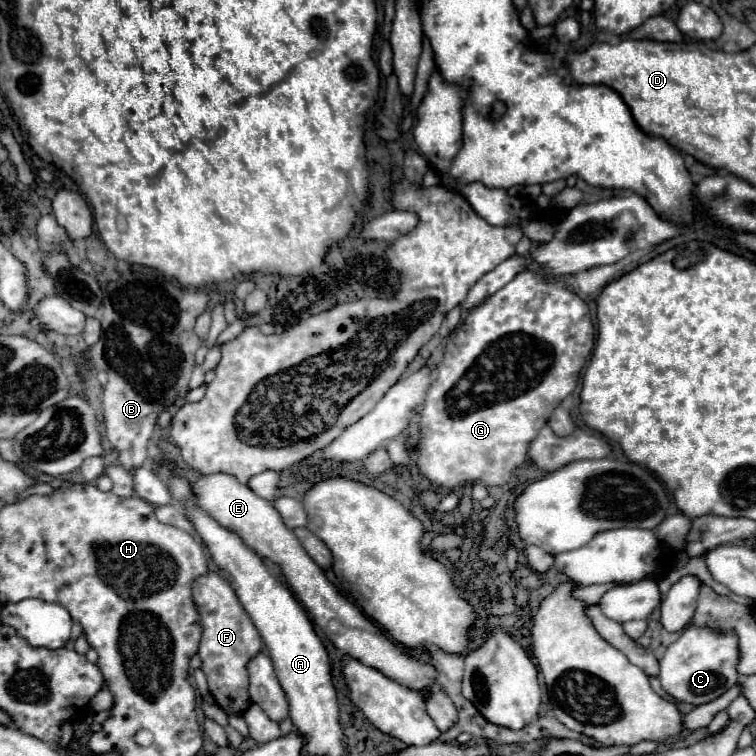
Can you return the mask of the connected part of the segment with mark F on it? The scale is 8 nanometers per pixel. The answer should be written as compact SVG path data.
M207 573L205 577L199 577L193 583L193 599L197 605L197 611L201 615L201 625L203 625L203 637L199 643L199 657L203 661L203 673L209 683L209 691L215 697L215 703L229 715L237 713L243 715L245 709L249 707L249 679L245 673L245 665L249 657L257 655L263 649L263 641L241 607L235 591L231 585L217 573Z

